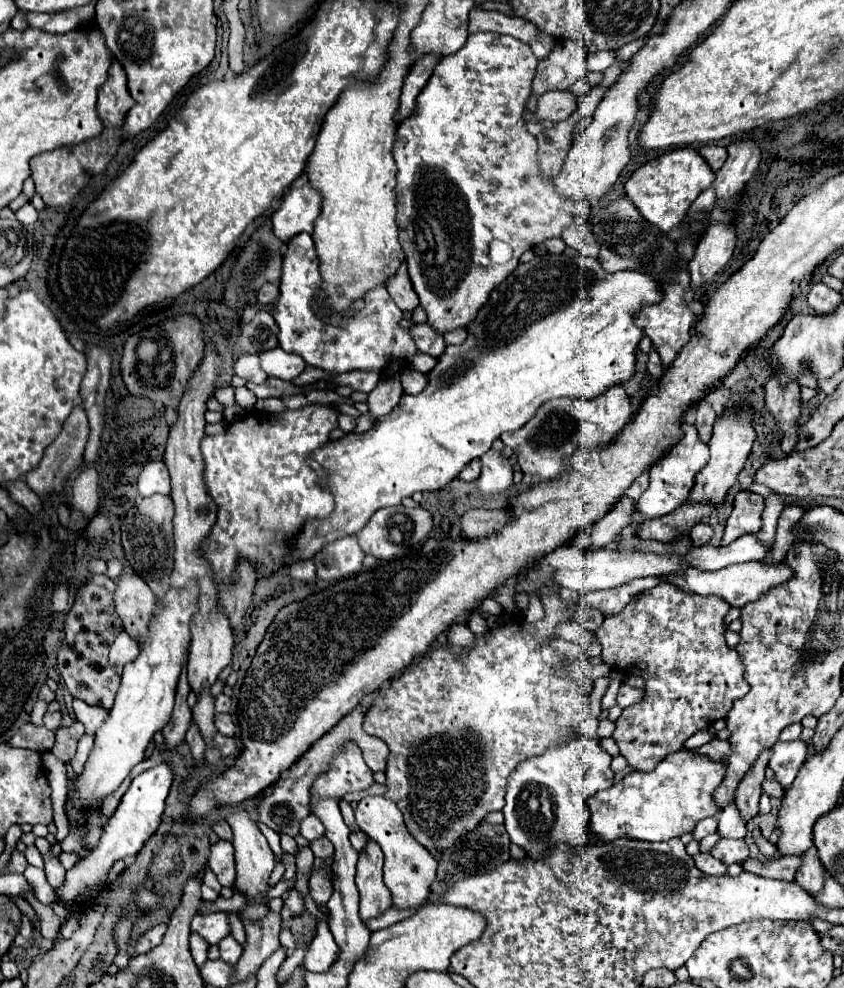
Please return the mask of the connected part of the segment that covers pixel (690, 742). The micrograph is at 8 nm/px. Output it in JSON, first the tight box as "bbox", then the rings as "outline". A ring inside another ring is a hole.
{"bbox":[684,728,715,749],"outline":[[[705,728],[697,733],[695,733],[691,738],[689,738],[684,746],[689,749],[698,748],[699,746],[702,746],[703,744],[706,744],[707,742],[710,742],[715,738],[715,734],[710,733],[708,730],[705,730]]]}

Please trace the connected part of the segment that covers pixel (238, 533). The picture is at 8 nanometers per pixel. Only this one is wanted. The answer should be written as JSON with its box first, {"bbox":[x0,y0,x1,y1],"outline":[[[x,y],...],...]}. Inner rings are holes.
{"bbox":[201,404,337,584],"outline":[[[311,404],[301,410],[287,410],[283,414],[251,412],[243,420],[229,426],[225,434],[205,436],[201,452],[205,456],[205,482],[211,498],[219,506],[217,524],[203,542],[203,558],[209,560],[215,572],[215,584],[231,584],[235,580],[235,566],[239,558],[249,558],[265,576],[277,574],[289,550],[289,540],[311,518],[325,518],[331,514],[333,496],[319,488],[321,466],[309,458],[315,448],[329,440],[329,432],[337,428],[337,414],[321,404]]]}

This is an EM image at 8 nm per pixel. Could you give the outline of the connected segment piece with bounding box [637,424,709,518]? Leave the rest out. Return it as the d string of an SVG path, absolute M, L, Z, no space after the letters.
M683 424L683 438L649 470L649 488L641 494L639 502L639 512L645 518L657 518L673 512L681 504L687 502L687 496L695 484L695 474L705 466L709 458L709 448L703 444L697 436L695 426Z

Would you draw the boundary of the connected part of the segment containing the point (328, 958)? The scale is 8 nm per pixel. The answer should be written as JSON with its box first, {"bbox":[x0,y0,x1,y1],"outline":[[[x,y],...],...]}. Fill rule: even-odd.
{"bbox":[303,894,339,972],"outline":[[[309,894],[305,899],[304,906],[306,911],[318,917],[318,925],[317,934],[315,934],[307,954],[305,954],[303,968],[309,970],[309,972],[327,972],[329,966],[339,956],[339,946],[335,944],[326,920]]]}

